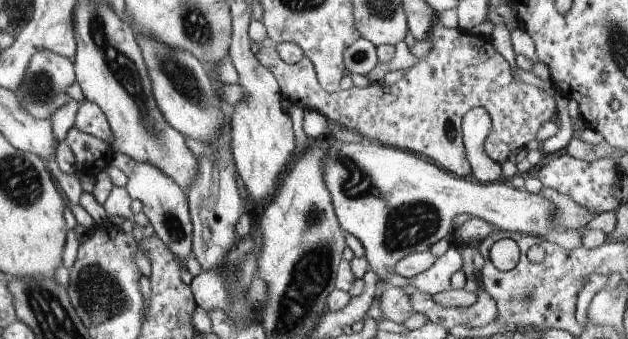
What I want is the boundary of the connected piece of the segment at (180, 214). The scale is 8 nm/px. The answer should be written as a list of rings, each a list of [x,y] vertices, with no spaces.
[[[136,162],[126,189],[132,199],[138,199],[143,203],[143,213],[149,218],[159,239],[177,255],[182,263],[187,261],[193,252],[194,228],[188,195],[183,187],[153,164]]]

